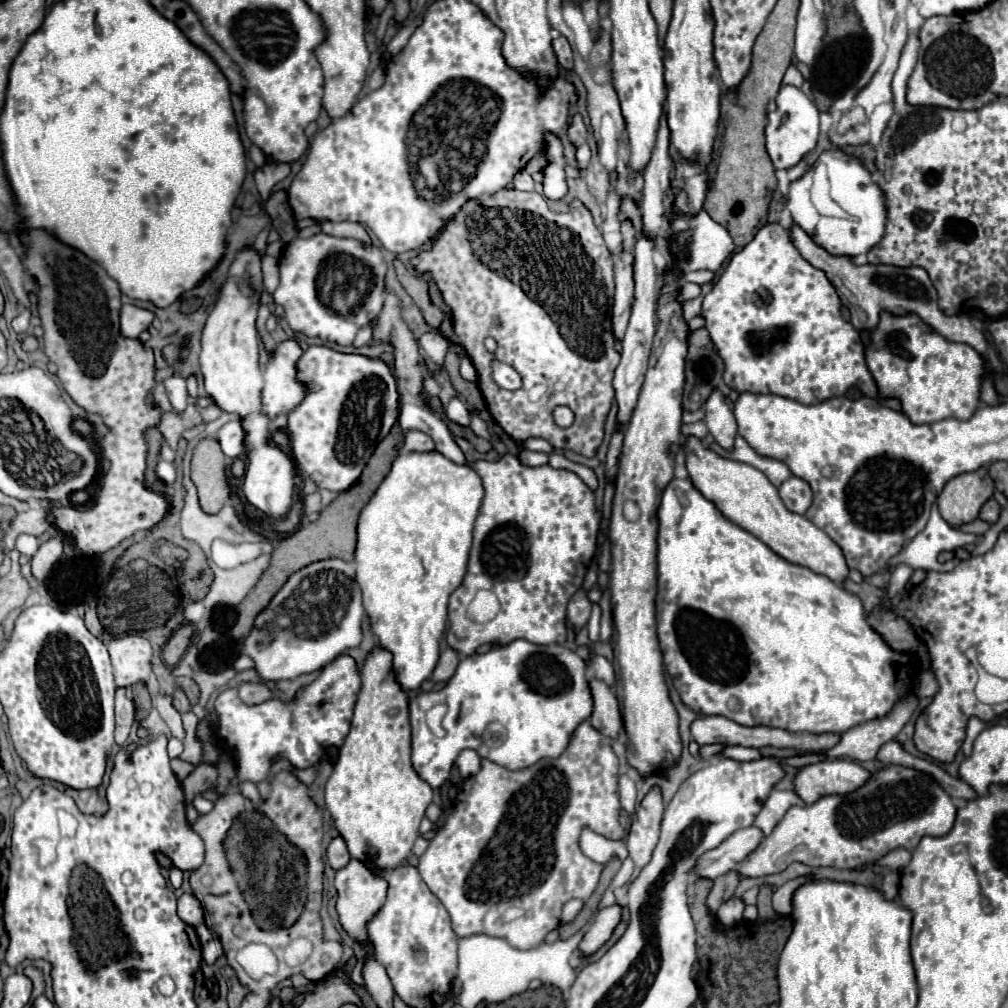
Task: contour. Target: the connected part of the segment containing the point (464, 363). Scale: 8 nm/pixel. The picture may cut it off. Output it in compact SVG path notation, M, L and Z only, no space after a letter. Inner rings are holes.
M467 354L461 358L459 372L461 372L461 378L465 378L465 380L471 380L471 382L475 382L475 380L479 378L479 372L477 372L477 368L475 368L475 364L471 362L471 358L469 358Z

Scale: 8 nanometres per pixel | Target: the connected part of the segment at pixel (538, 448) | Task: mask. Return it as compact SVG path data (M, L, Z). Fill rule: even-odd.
M529 438L523 446L525 446L525 448L529 448L529 450L535 450L535 452L545 452L545 454L555 452L555 448L553 448L549 442L541 440L541 438Z

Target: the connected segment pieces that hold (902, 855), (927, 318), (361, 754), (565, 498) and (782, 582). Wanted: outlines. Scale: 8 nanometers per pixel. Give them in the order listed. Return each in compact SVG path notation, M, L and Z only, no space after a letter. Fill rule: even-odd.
M897 848L897 850L889 852L887 856L883 856L883 858L879 860L879 864L881 864L881 866L889 866L891 870L899 870L899 868L903 868L905 864L909 864L909 860L911 860L911 852L905 850L905 848Z
M793 226L793 244L801 252L801 256L813 264L815 268L823 270L831 282L841 282L841 288L847 290L857 302L857 306L851 306L849 300L843 296L843 304L851 308L851 324L857 330L873 330L879 324L879 312L887 310L891 314L917 314L923 318L925 324L929 324L933 330L937 330L941 336L945 336L951 342L963 342L973 346L979 354L985 354L985 336L981 330L977 330L967 314L953 314L947 316L937 306L937 292L923 268L899 268L889 264L867 264L857 266L847 256L831 256L821 246L817 246L799 226Z
M375 648L361 670L361 692L355 704L355 716L345 744L339 750L337 764L325 786L325 804L331 812L335 828L349 848L349 856L361 860L375 872L387 872L397 868L409 858L411 848L419 836L419 824L431 804L433 790L423 782L411 766L411 728L409 728L409 694L401 690L391 670L391 654L383 648Z
M505 454L501 456L497 462L485 462L479 460L473 464L475 472L481 476L483 480L483 488L485 488L485 498L483 498L483 506L479 510L479 516L475 520L475 530L473 530L473 546L471 546L471 554L469 554L469 566L467 566L467 574L463 584L451 594L448 606L448 628L447 628L447 644L451 648L455 648L459 654L469 656L475 652L477 646L481 644L509 644L513 640L529 640L533 644L565 644L567 636L565 636L565 606L569 602L569 598L581 588L587 566L591 562L591 556L597 550L597 534L599 534L599 522L601 522L601 512L595 508L595 494L589 490L589 486L573 472L569 470L555 470L549 464L545 466L537 466L537 468L529 468L523 466L515 456Z
M679 450L674 457L674 477L667 488L663 490L661 504L657 508L657 520L659 520L659 536L657 536L657 634L659 644L663 650L663 662L673 678L673 686L677 688L681 700L697 714L719 714L725 718L731 718L737 724L745 726L773 726L783 728L789 732L845 732L853 726L859 726L863 722L883 718L891 712L891 708L909 694L911 683L916 677L918 667L916 657L913 654L897 652L893 650L879 632L875 632L865 616L863 602L857 594L847 592L841 584L829 580L827 576L815 574L813 570L791 564L779 554L775 554L767 544L763 544L759 538L749 534L747 530L739 528L737 524L729 522L713 502L705 500L699 490L689 482L689 475L685 468L683 452Z

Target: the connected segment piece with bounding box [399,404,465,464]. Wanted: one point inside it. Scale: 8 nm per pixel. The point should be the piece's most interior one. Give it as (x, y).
(413, 416)

